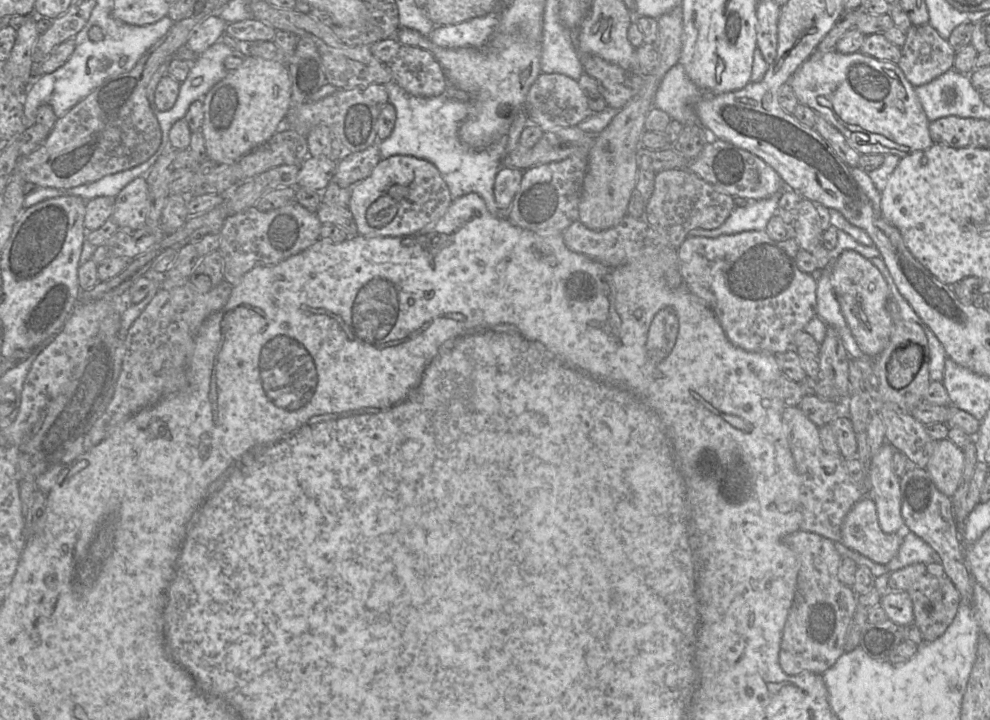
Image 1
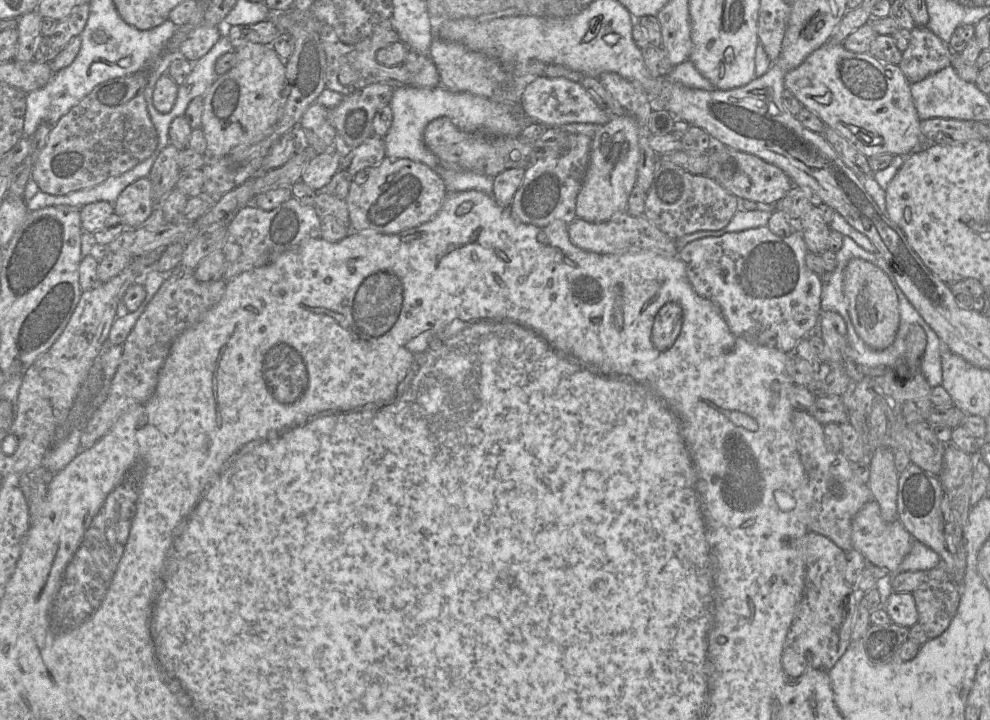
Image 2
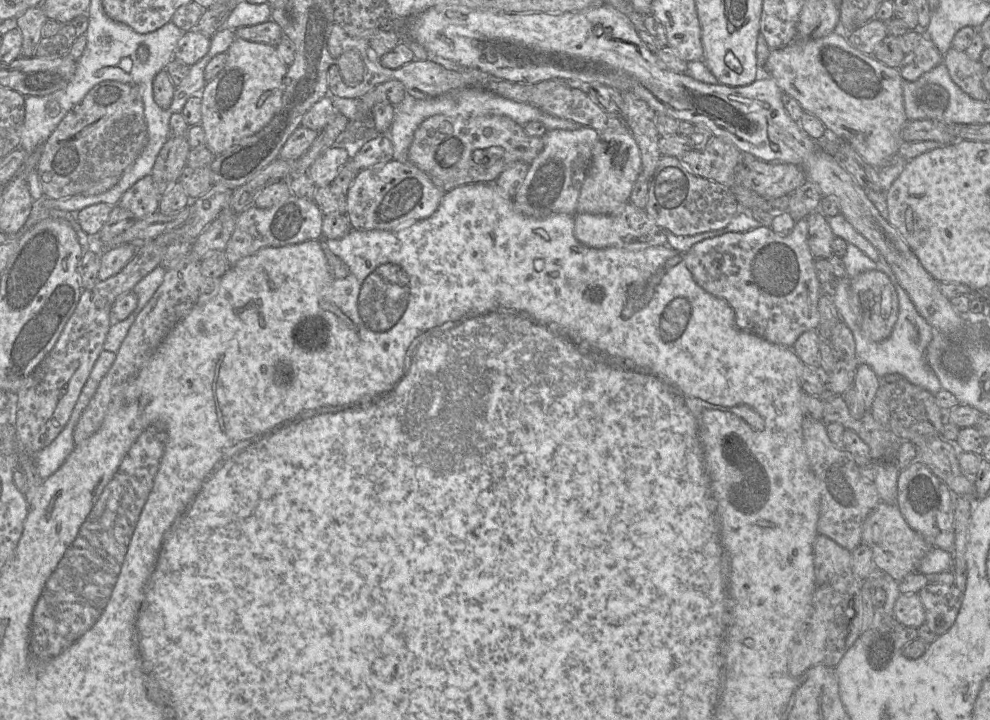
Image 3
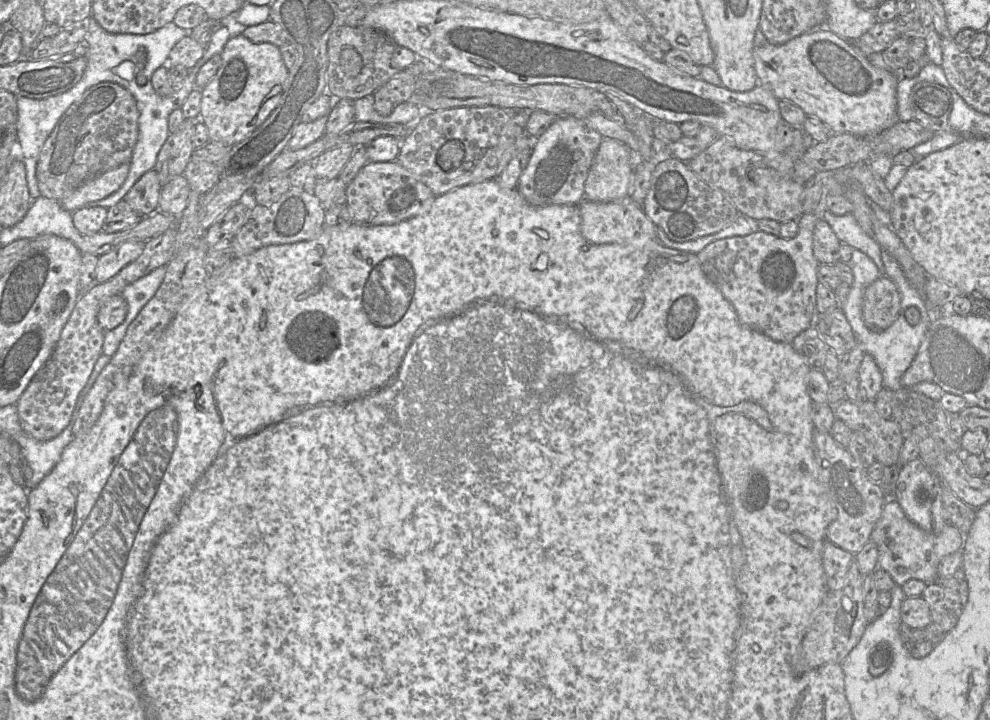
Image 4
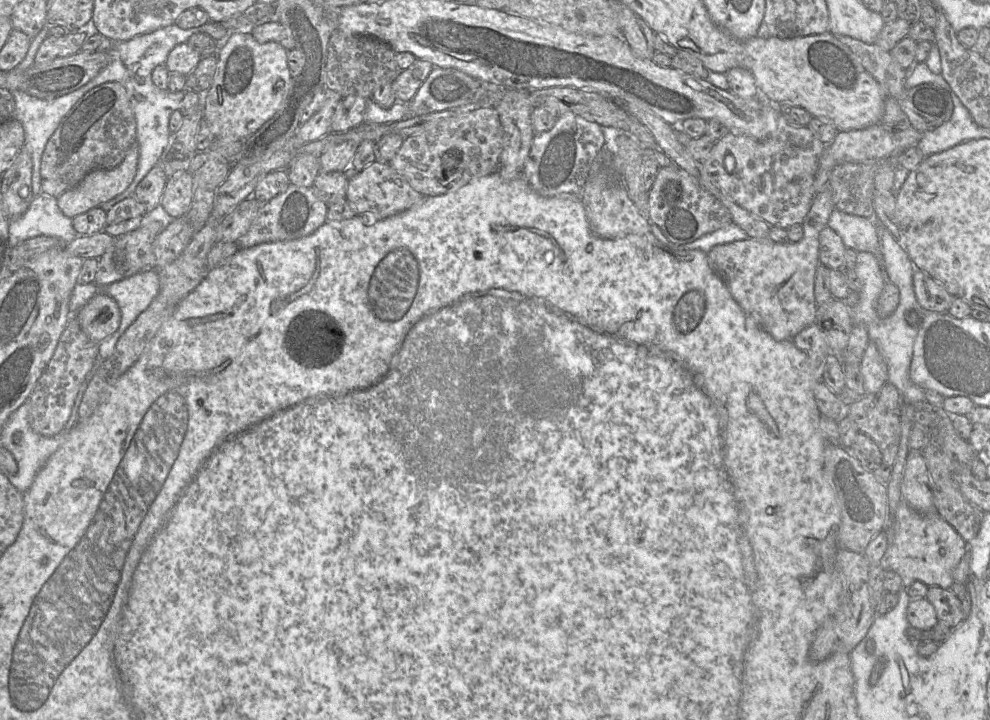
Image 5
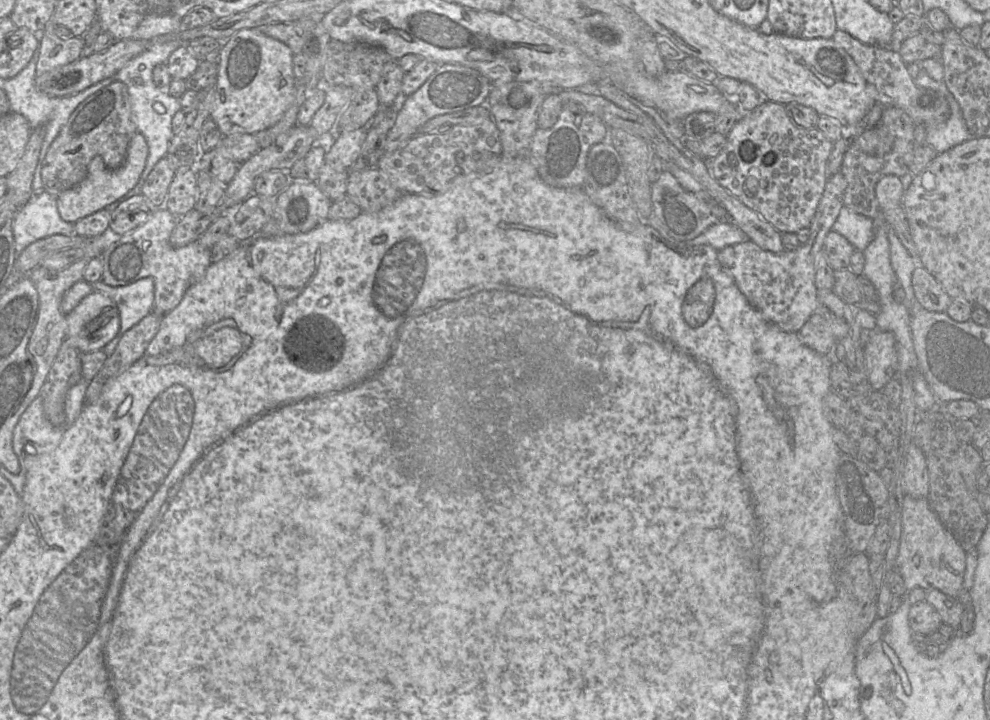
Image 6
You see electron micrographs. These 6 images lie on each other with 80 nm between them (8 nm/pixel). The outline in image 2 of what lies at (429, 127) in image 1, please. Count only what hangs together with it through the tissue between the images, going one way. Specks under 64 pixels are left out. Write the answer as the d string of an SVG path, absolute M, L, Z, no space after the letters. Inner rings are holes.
M442 85L433 88L396 87L393 91L390 106L393 112L393 121L387 134L383 137L386 156L424 163L441 177L448 192L477 190L493 196L494 177L458 169L441 162L427 148L423 140L424 130L432 120L439 117L448 117L462 131L486 131L490 134L508 137L519 137L525 126L533 122L525 114L515 111L510 105L471 93L452 92Z

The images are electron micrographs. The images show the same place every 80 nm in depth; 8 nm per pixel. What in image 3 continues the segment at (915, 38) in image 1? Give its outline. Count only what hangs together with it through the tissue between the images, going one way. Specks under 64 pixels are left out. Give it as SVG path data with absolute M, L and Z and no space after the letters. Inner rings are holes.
M924 33L917 46L905 54L897 69L904 81L912 82L942 62L943 55Z

